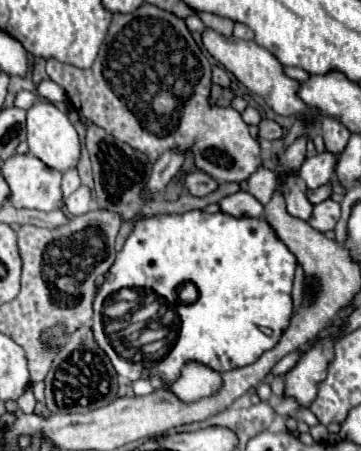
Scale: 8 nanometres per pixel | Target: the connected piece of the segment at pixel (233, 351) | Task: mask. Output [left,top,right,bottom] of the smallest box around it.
[94,210,296,382]

